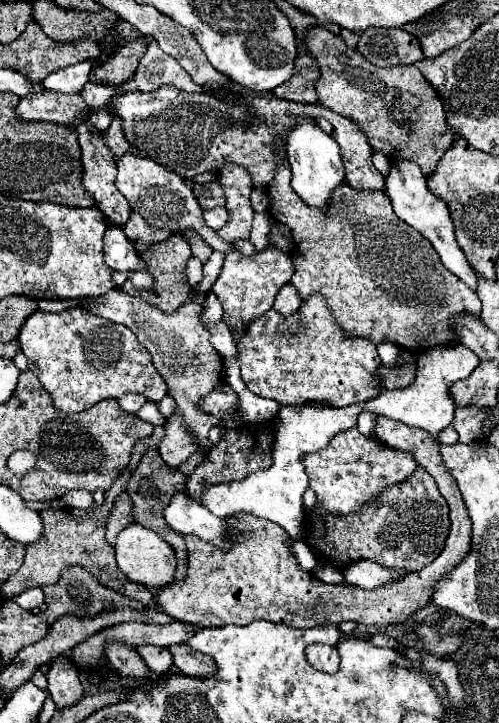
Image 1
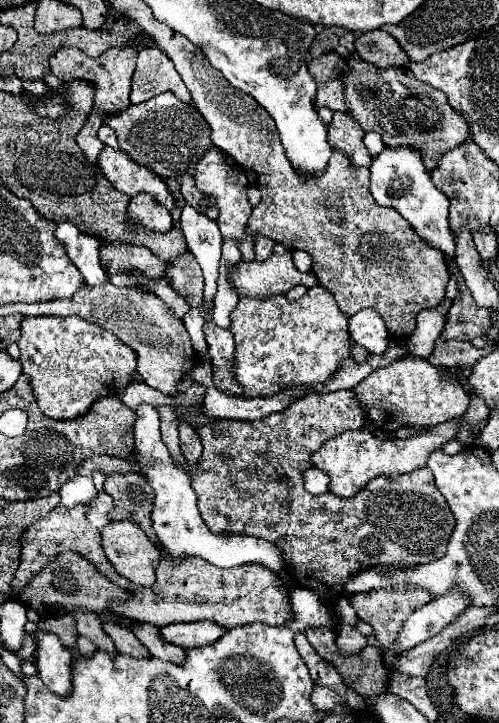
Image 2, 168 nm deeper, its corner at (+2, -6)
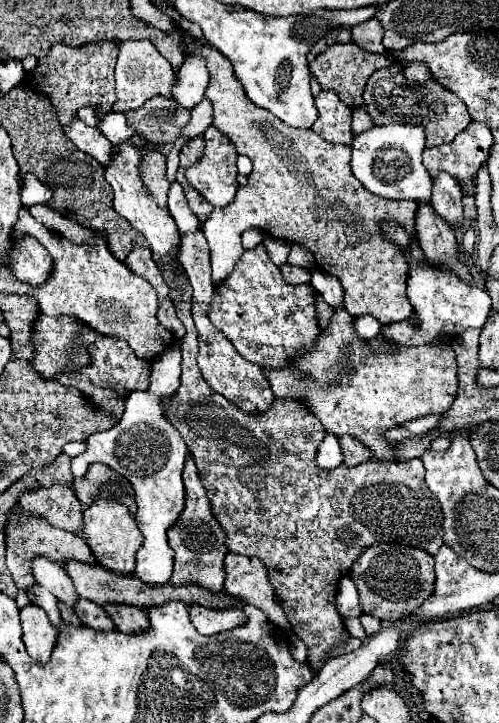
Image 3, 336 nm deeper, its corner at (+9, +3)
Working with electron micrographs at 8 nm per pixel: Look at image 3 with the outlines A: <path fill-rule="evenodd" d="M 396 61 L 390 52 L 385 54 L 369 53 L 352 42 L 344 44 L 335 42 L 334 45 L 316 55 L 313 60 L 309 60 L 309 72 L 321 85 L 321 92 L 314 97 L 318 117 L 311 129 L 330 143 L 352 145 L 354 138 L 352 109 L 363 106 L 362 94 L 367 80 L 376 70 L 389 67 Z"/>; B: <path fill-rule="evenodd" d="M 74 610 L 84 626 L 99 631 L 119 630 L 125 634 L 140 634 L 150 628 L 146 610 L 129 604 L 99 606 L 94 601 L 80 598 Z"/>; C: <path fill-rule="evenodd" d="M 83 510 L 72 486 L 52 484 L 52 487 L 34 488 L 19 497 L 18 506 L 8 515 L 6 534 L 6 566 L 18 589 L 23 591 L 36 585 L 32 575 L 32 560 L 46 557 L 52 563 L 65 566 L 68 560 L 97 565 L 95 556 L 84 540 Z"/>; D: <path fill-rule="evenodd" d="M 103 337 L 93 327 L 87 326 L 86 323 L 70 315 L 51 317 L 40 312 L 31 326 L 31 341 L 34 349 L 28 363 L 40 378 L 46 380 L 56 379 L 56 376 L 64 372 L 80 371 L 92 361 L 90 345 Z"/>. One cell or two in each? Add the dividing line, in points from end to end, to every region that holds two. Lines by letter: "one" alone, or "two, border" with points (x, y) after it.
A: two, border (321, 90), (332, 90), (351, 109)
B: two, border (104, 606), (103, 609), (110, 617), (116, 629)
C: two, border (18, 506), (19, 517), (33, 515), (83, 538)
D: one

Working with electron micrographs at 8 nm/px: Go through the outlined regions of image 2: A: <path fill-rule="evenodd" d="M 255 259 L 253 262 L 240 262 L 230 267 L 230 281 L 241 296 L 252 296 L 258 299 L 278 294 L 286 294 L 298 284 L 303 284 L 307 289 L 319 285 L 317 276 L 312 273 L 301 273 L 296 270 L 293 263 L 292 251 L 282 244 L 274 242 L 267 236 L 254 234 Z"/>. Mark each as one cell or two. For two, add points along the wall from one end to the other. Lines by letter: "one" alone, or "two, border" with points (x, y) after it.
A: two, border (277, 243), (273, 246), (272, 252), (268, 257), (262, 261), (257, 261), (255, 258)

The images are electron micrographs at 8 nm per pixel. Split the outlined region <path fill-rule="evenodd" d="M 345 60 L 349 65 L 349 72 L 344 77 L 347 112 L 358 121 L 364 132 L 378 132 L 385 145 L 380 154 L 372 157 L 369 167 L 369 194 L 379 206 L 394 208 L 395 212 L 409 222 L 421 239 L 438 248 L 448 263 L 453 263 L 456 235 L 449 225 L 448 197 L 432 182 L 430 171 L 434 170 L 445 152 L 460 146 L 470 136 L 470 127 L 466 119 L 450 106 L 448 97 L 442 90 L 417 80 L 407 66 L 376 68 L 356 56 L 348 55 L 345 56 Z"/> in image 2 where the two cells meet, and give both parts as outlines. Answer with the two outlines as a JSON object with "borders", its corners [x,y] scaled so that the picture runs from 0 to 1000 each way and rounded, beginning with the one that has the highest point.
{"borders":[[[[691,77],[699,100],[689,107],[689,140],[703,160],[729,183],[758,183],[772,203],[830,202],[844,209],[858,237],[882,217],[922,202],[942,188],[942,176],[914,155],[886,124],[836,111],[816,91],[754,94],[713,77]]],[[[820,201],[770,203],[762,213],[745,217],[739,241],[739,268],[754,281],[760,285],[790,288],[792,293],[820,307],[844,331],[878,343],[898,364],[908,364],[914,325],[900,311],[898,272],[866,252],[844,209]]]]}

